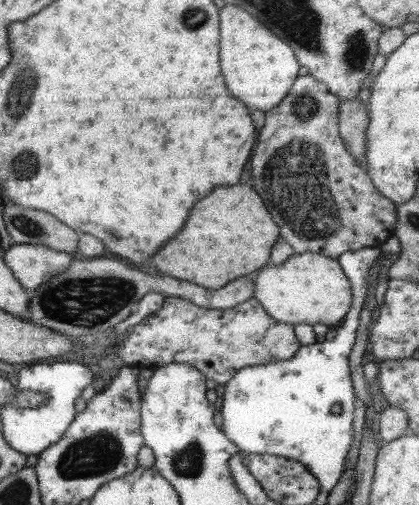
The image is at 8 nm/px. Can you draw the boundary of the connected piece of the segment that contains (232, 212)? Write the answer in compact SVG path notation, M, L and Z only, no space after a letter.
M250 185L216 187L192 207L184 229L154 255L152 263L170 277L184 281L194 277L196 285L218 289L236 277L264 267L279 237L280 230Z

